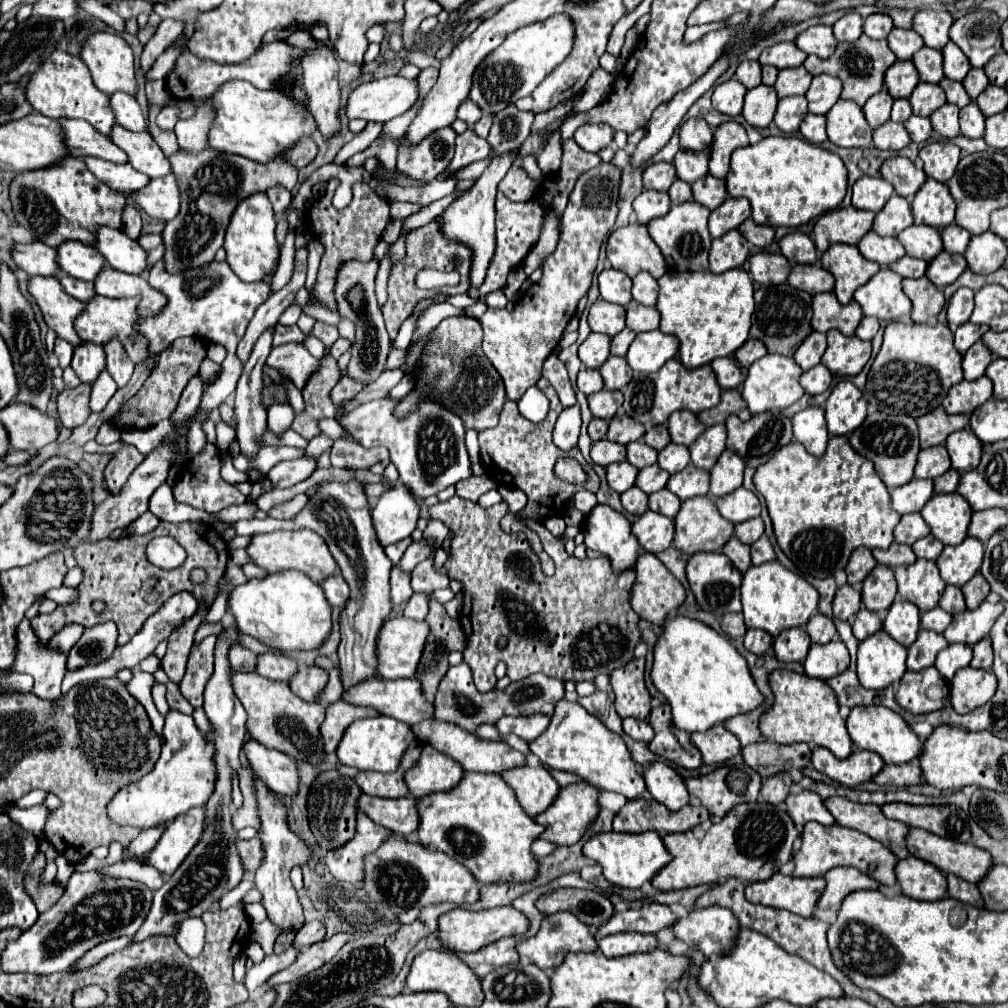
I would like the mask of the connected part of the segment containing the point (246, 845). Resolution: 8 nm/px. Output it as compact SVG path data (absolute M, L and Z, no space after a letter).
M258 838L238 840L238 852L242 856L242 864L246 864L246 872L258 870L258 866L262 864L262 858L264 858L262 842Z

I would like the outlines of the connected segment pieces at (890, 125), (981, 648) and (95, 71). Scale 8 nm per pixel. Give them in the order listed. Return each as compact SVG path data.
M888 120L878 130L874 130L874 146L880 150L902 150L910 144L910 136L904 124Z
M982 638L980 642L976 642L974 646L974 658L972 658L972 668L984 668L990 670L992 662L994 662L994 654L992 654L992 640L990 638Z
M92 32L86 36L84 44L80 46L80 58L88 64L88 70L92 74L92 80L96 88L100 88L106 94L114 92L128 92L136 94L136 78L134 78L134 58L132 50L126 44L126 40L118 34L110 32Z

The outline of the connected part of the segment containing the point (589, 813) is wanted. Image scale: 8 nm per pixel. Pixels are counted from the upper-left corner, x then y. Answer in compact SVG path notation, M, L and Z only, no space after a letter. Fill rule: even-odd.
M578 782L578 784L560 788L556 800L542 814L538 814L534 820L546 828L540 834L540 840L548 840L556 846L570 846L580 840L588 822L594 820L596 816L598 816L598 788L594 788L586 782Z

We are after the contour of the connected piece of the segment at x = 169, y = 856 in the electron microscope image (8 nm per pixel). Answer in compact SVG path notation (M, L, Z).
M194 808L170 822L158 844L150 850L144 866L172 874L198 842L198 832L202 832L202 808Z

